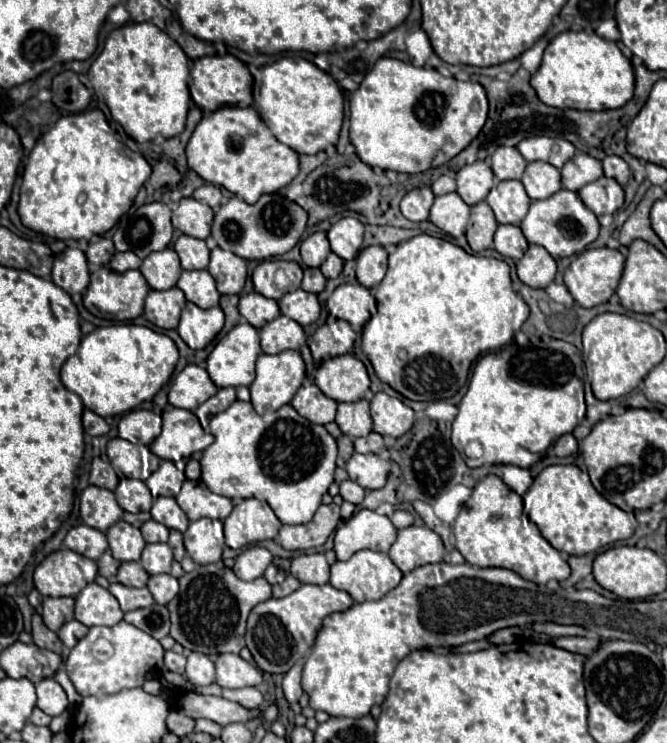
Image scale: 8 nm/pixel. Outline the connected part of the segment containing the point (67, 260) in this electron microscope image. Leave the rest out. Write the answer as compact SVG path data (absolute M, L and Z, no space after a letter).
M67 248L55 256L53 282L69 294L81 294L89 286L89 264L79 248Z

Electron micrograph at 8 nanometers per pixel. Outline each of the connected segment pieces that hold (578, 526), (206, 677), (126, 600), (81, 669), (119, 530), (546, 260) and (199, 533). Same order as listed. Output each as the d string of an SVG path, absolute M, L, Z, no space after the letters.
M557 464L541 470L523 495L523 507L529 520L539 526L543 538L559 552L571 556L597 552L613 542L627 540L635 532L629 514L607 502L593 488L587 472L579 470L575 464Z
M191 652L187 658L185 674L195 686L207 686L215 682L215 664L209 656L201 652Z
M113 582L109 586L109 592L119 600L123 612L131 612L137 608L149 608L155 604L155 600L147 588L127 588L119 582Z
M121 620L109 628L93 626L87 636L71 650L65 668L81 696L105 696L123 688L137 688L143 686L145 680L159 678L163 672L163 654L165 650L153 636Z
M125 520L115 522L107 530L109 548L115 560L119 562L137 562L141 558L141 552L145 548L145 540L141 536L141 530L127 524Z
M529 246L525 256L517 262L517 276L531 288L547 288L557 272L557 264L543 246Z
M201 518L201 520L189 522L189 528L185 532L185 548L187 548L187 554L197 564L219 562L223 554L223 546L225 546L223 524L219 520Z

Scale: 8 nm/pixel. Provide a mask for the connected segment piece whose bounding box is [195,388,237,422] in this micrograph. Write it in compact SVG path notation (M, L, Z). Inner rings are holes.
M221 388L213 398L209 398L207 402L203 402L203 404L195 410L195 414L197 414L197 418L199 418L201 422L207 422L211 416L215 416L215 414L223 412L225 408L229 408L235 400L237 400L237 398L235 398L235 388Z

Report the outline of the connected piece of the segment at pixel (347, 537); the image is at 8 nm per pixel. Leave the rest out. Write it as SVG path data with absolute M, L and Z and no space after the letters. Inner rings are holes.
M361 508L335 532L337 560L349 560L359 550L387 552L397 538L397 528L387 516Z

